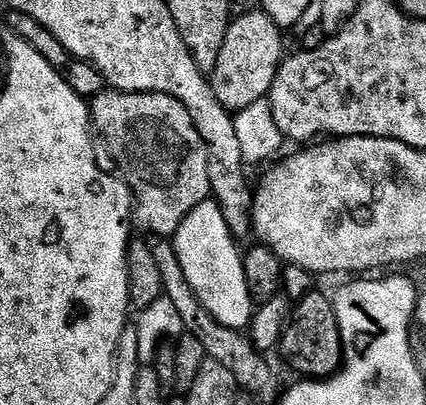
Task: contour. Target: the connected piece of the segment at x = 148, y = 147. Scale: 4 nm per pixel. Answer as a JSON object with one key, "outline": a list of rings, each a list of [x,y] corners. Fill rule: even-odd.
{"outline":[[[106,88],[91,99],[91,126],[105,141],[111,157],[122,170],[123,180],[133,191],[135,222],[158,239],[169,240],[191,208],[211,198],[211,180],[207,176],[207,148],[183,104],[166,94],[128,94]]]}

